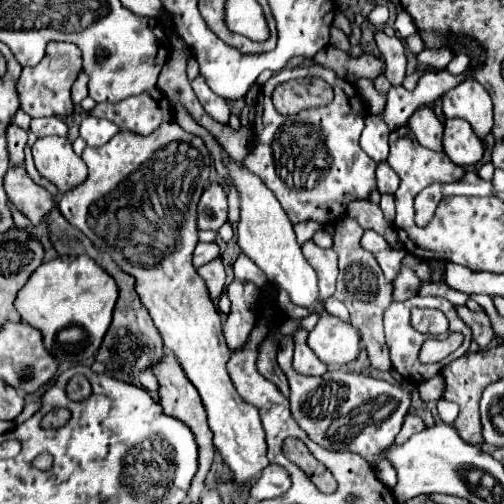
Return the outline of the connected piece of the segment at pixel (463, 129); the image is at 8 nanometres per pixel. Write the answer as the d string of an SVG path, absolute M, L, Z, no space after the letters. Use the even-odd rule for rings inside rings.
M450 118L444 124L442 138L444 154L460 166L474 166L484 152L482 140L472 132L472 126L462 118Z

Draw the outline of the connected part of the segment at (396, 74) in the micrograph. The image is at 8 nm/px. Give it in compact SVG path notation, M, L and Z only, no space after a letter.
M398 36L384 38L380 42L380 48L382 48L382 56L384 56L386 65L384 76L392 85L402 85L406 76L407 58L400 38Z

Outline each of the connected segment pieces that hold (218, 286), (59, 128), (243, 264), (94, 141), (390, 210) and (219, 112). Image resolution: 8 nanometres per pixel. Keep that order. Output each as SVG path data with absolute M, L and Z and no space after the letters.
M212 260L212 264L204 264L198 274L206 282L206 288L210 292L210 298L216 300L224 292L224 282L226 282L226 272L222 266L222 260Z
M48 116L48 118L34 118L32 124L30 124L30 130L38 138L44 138L44 136L66 136L68 126L64 124L62 118Z
M240 254L236 262L234 262L234 278L238 278L238 280L248 280L248 282L256 284L258 288L262 288L264 282L266 282L264 272L262 272L258 266L254 266L254 264L246 258L246 254Z
M84 118L80 124L80 138L86 140L88 146L102 146L106 144L120 128L108 120L98 120L98 118Z
M383 194L380 200L380 208L384 214L386 222L394 222L394 196L392 194Z
M196 76L196 78L192 80L192 90L194 90L196 98L200 100L200 104L204 106L204 110L206 110L214 120L218 120L218 122L222 122L222 124L228 122L230 110L228 110L226 100L220 98L220 96L216 96L216 94L208 88L208 84L206 84L206 80L204 80L202 76Z

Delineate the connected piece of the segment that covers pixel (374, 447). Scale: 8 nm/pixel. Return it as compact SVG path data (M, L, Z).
M282 340L278 364L290 384L290 412L296 424L320 446L328 450L348 450L360 454L368 464L376 464L394 444L402 420L410 408L410 382L394 386L386 380L344 370L328 370L322 376L302 376L292 368L292 340Z

